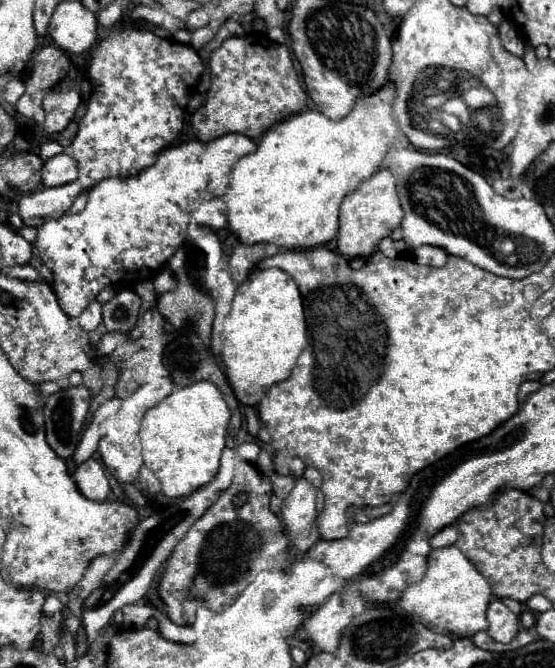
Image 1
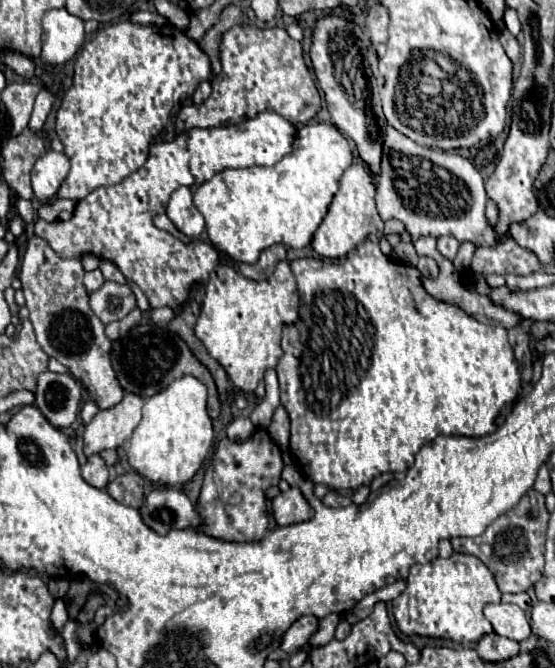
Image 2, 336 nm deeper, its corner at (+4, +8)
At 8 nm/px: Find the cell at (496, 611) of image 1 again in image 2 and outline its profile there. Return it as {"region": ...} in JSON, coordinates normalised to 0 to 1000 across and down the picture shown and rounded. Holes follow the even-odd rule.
{"region":[[[894,903],[872,909],[876,927],[886,933],[890,945],[905,954],[941,960],[955,954],[955,936],[948,927],[948,918],[933,906],[919,903]]]}

